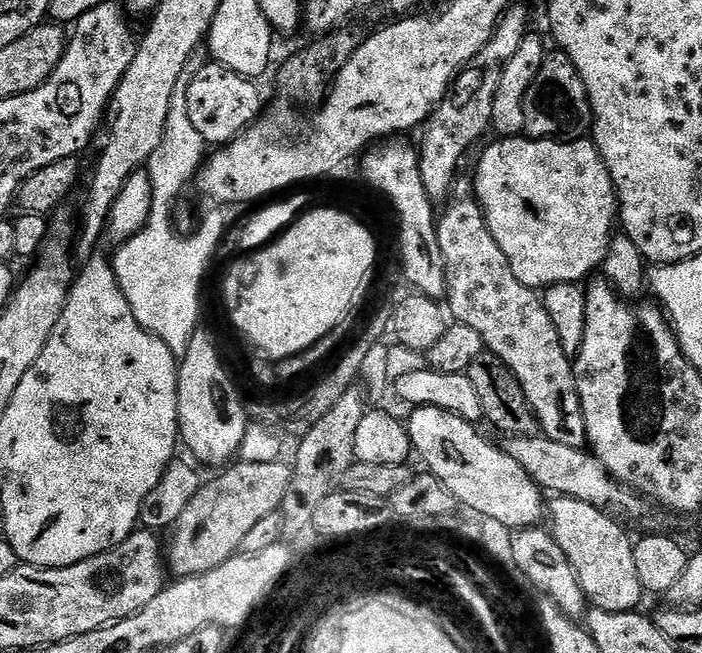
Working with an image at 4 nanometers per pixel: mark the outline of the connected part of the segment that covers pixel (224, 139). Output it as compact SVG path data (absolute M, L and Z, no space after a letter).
M208 62L205 68L191 73L190 90L186 90L186 110L190 110L190 122L202 134L205 145L223 146L242 135L255 124L261 115L260 92L253 81L234 74L226 66Z

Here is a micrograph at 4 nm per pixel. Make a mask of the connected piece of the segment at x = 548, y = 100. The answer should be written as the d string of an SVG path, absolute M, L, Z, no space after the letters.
M552 50L545 55L542 70L538 70L534 82L530 82L530 90L526 90L522 115L525 118L523 135L530 140L571 142L589 135L592 107L586 94L586 82L582 82L582 74L578 74L565 52Z

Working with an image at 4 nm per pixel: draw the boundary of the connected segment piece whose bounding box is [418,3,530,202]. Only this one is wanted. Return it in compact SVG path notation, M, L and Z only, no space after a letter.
M513 3L504 11L504 16L500 19L500 24L496 27L490 42L479 48L476 57L456 75L446 98L419 129L418 155L422 170L422 186L426 186L426 194L432 201L440 202L444 199L447 201L453 195L454 185L458 179L456 167L459 166L460 159L484 135L489 135L494 94L498 90L502 70L506 62L510 62L511 56L518 51L522 38L529 35L529 32L527 10L522 5Z

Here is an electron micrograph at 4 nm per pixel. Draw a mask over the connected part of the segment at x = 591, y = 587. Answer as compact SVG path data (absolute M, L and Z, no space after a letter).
M569 496L555 497L547 505L546 516L549 521L552 519L551 539L556 540L558 546L562 546L562 554L570 558L570 566L574 566L589 605L607 612L637 611L646 593L634 567L634 540L627 536L625 525L590 506L590 502L578 502Z

